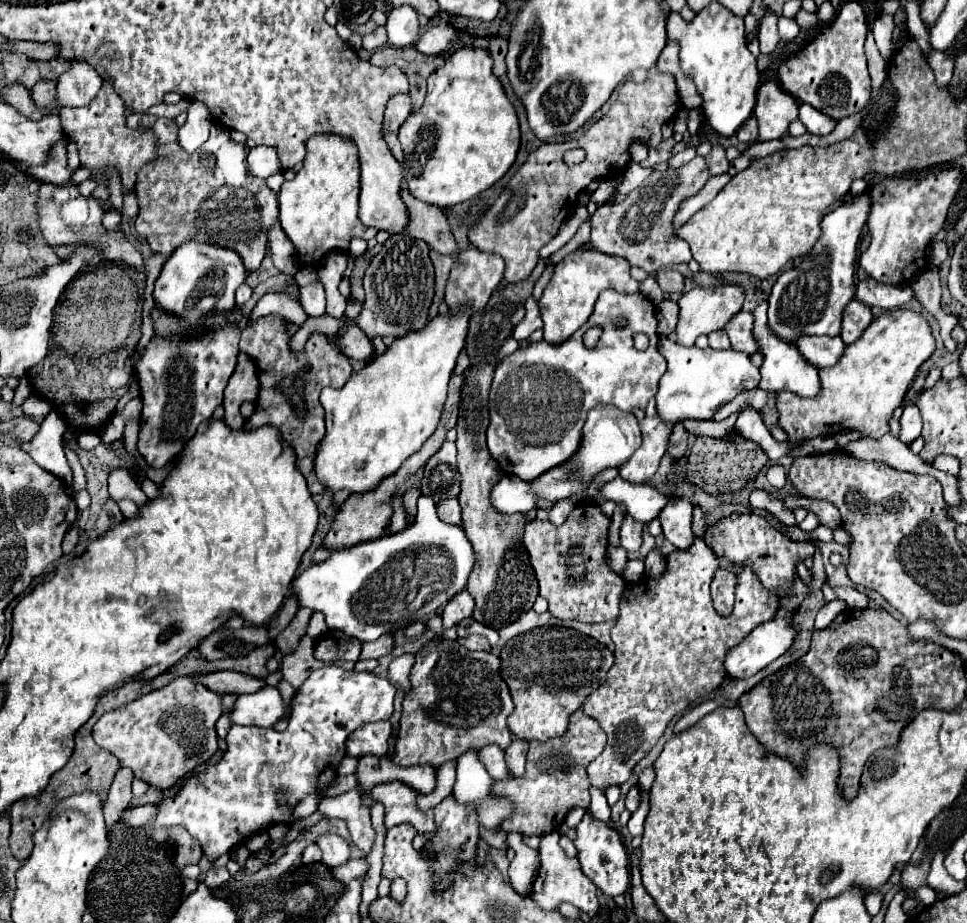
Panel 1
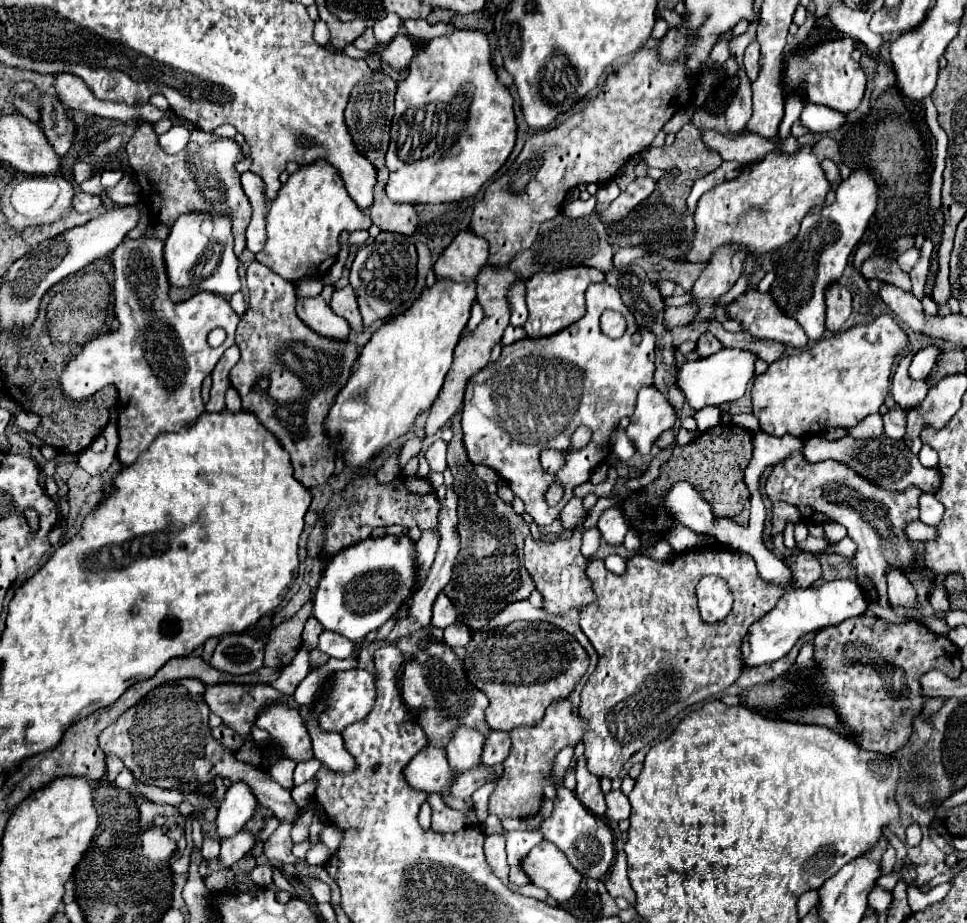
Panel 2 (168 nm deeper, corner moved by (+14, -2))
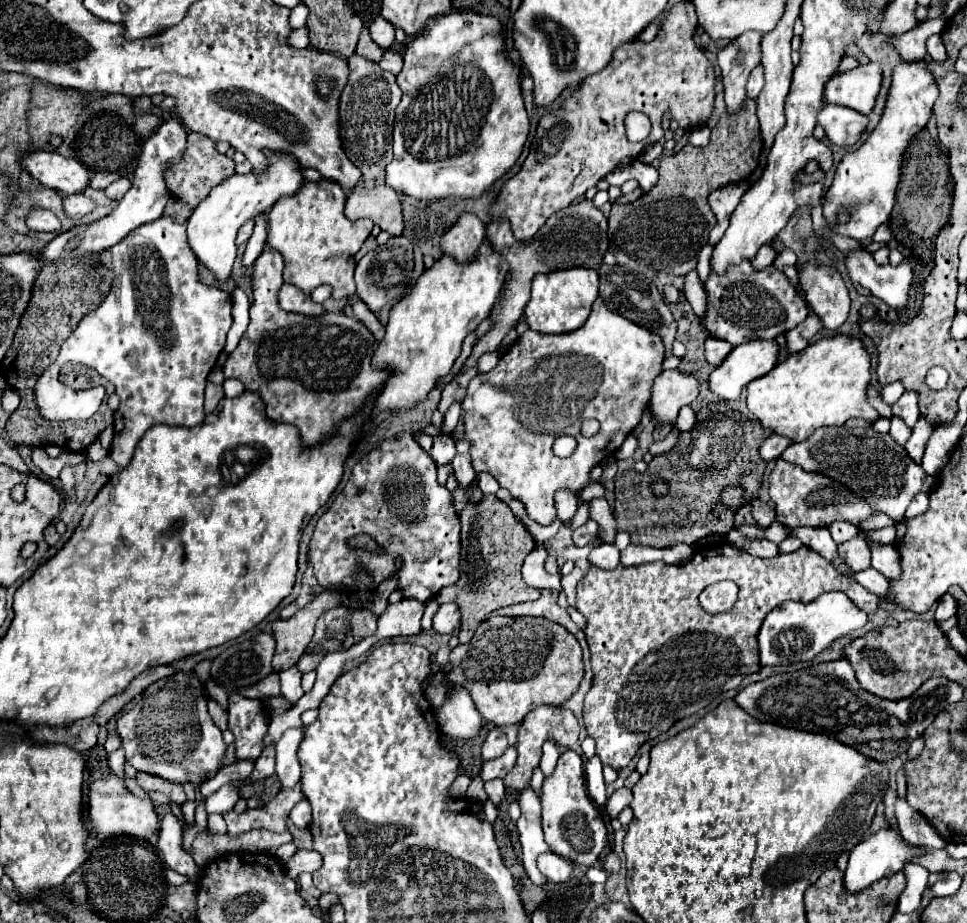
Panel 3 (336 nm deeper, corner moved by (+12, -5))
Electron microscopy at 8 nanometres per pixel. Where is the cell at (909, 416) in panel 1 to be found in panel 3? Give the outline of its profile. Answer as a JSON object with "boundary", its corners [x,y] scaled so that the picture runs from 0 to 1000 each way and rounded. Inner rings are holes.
{"boundary":[[[922,452],[922,463],[920,463],[920,473],[929,480],[929,482],[935,482],[937,478],[939,478],[939,473],[941,473],[941,465],[939,465],[939,460],[931,454],[931,452]]]}

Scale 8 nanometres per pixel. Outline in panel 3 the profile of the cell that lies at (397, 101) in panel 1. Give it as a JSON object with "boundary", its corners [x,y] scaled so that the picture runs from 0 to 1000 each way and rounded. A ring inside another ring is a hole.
{"boundary":[[[364,60],[360,64],[362,83],[358,94],[354,96],[350,109],[350,146],[354,153],[354,161],[360,172],[374,185],[372,198],[358,213],[358,235],[368,237],[385,237],[395,250],[403,255],[416,255],[418,235],[414,211],[399,200],[399,179],[405,174],[405,138],[407,138],[407,120],[414,112],[416,99],[410,90],[410,83],[391,73],[372,60]]]}

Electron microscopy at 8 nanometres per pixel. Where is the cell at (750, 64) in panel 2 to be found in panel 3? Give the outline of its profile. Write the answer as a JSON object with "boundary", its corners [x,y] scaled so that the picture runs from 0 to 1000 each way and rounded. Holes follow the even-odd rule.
{"boundary":[[[784,70],[782,75],[778,75],[776,83],[774,83],[774,90],[771,90],[771,103],[776,107],[782,107],[786,103],[790,94],[790,81],[788,81],[788,70]]]}

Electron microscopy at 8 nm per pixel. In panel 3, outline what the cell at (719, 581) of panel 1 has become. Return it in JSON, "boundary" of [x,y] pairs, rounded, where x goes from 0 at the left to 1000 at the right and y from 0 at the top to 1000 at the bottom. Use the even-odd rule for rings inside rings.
{"boundary":[[[745,629],[726,640],[724,655],[732,664],[747,664],[759,655],[761,645],[763,645],[763,634],[759,634],[757,629]]]}

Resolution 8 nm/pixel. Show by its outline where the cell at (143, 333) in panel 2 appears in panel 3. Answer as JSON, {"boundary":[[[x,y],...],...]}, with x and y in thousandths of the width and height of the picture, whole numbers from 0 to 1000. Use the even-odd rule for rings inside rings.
{"boundary":[[[168,233],[163,239],[139,248],[139,252],[118,265],[114,274],[118,294],[114,320],[99,337],[93,337],[64,372],[60,389],[39,408],[35,417],[35,432],[41,452],[50,456],[90,455],[102,443],[109,430],[108,419],[75,423],[60,413],[60,404],[68,393],[83,393],[93,400],[101,400],[105,408],[118,413],[124,430],[124,441],[118,447],[114,495],[124,506],[130,506],[139,493],[141,480],[145,478],[143,473],[147,473],[155,460],[174,458],[184,463],[201,463],[211,456],[211,417],[228,380],[232,378],[234,361],[240,352],[240,322],[228,311],[211,309],[207,304],[205,281],[196,274],[196,265],[192,265],[192,244],[180,239],[178,235]]]}

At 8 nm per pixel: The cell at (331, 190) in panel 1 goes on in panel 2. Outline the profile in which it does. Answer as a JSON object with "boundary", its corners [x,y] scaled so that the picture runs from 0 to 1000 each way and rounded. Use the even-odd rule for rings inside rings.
{"boundary":[[[327,173],[325,178],[310,180],[279,219],[275,243],[277,260],[273,271],[265,275],[265,282],[292,301],[298,301],[298,306],[314,299],[333,301],[347,284],[352,251],[381,249],[383,243],[381,232],[372,230],[360,212],[350,184],[341,176]]]}

